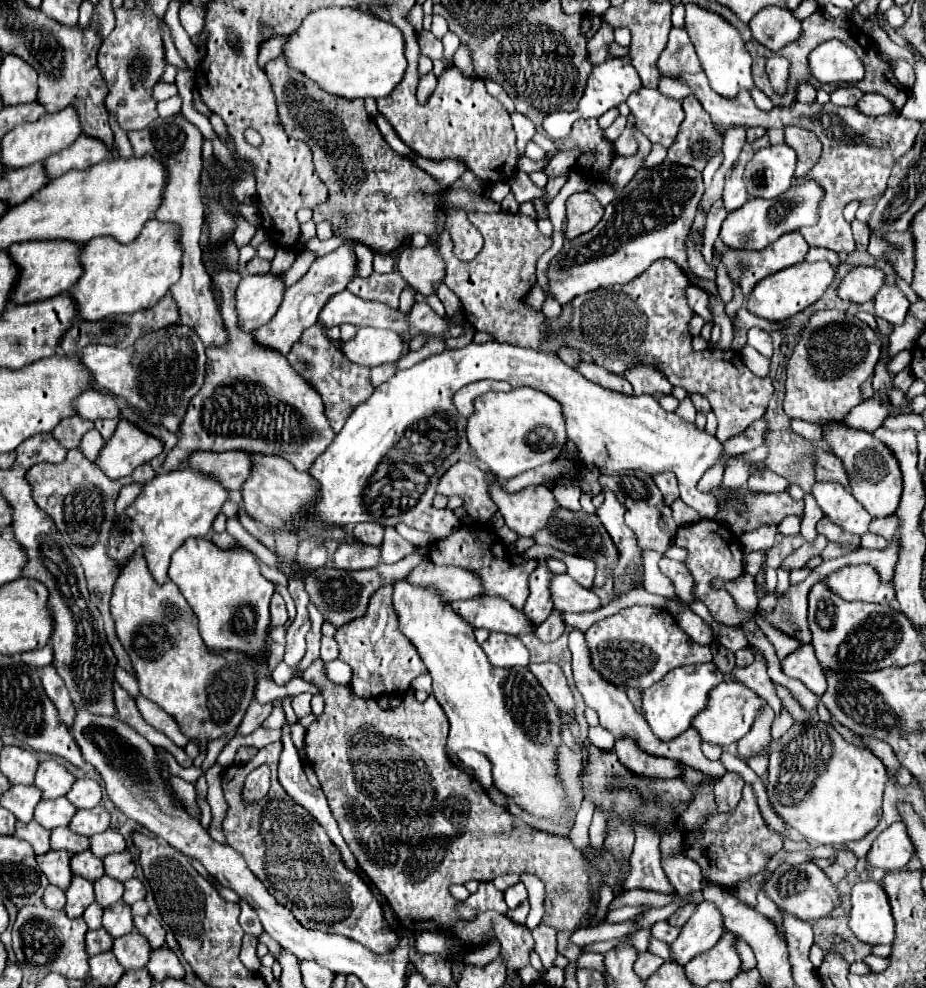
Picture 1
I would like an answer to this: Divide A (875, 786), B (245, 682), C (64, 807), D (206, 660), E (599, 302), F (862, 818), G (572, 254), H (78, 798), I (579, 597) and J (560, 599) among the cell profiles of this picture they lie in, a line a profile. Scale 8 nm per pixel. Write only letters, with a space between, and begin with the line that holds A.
A F
B D
C
E
G
H
I J

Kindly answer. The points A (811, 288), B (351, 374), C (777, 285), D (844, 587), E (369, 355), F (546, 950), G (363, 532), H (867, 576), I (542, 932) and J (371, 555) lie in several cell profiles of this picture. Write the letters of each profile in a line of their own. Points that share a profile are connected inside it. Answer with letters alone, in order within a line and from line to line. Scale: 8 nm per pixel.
A C
B
D H
E
F I
G
J

